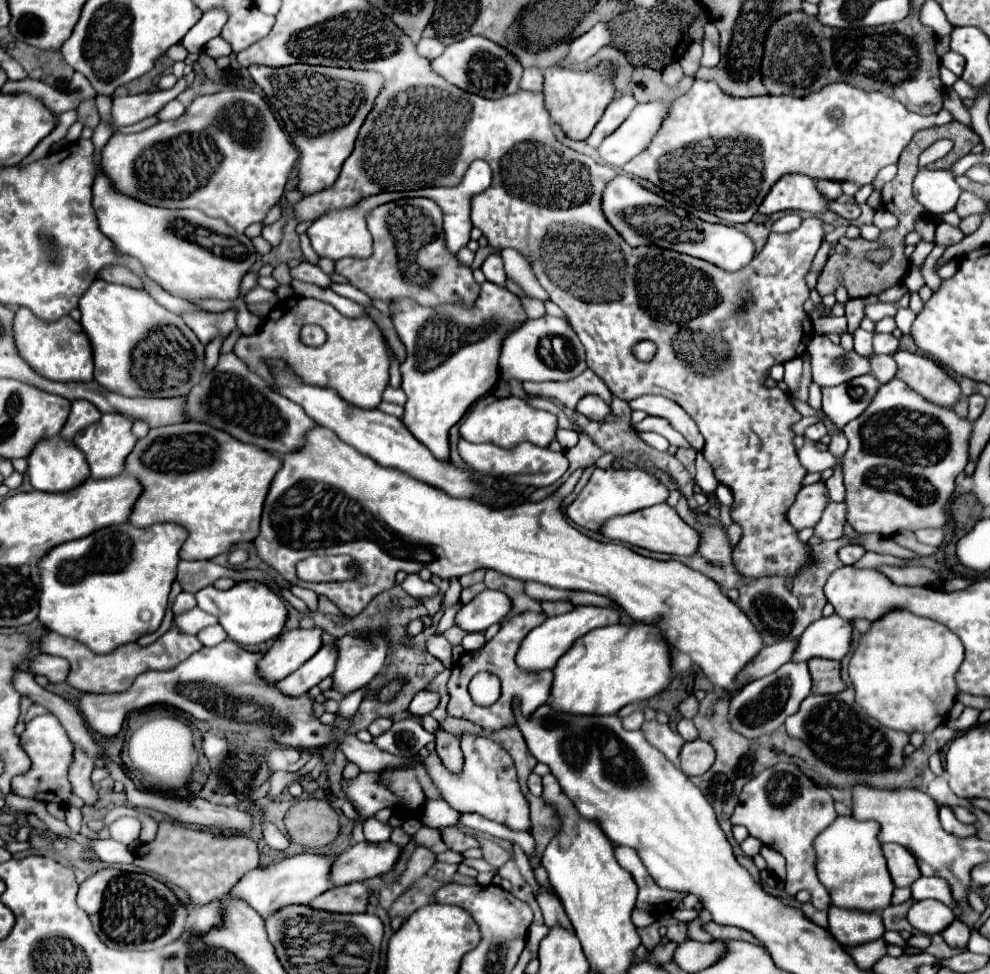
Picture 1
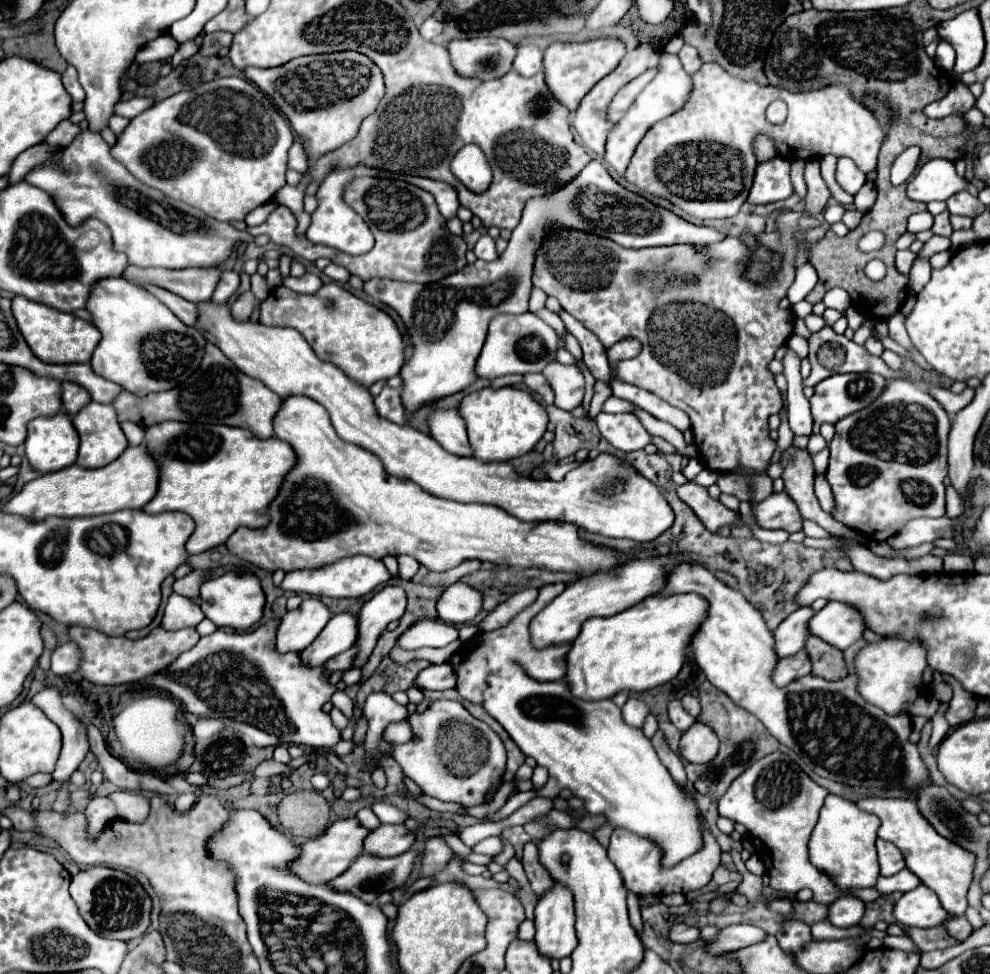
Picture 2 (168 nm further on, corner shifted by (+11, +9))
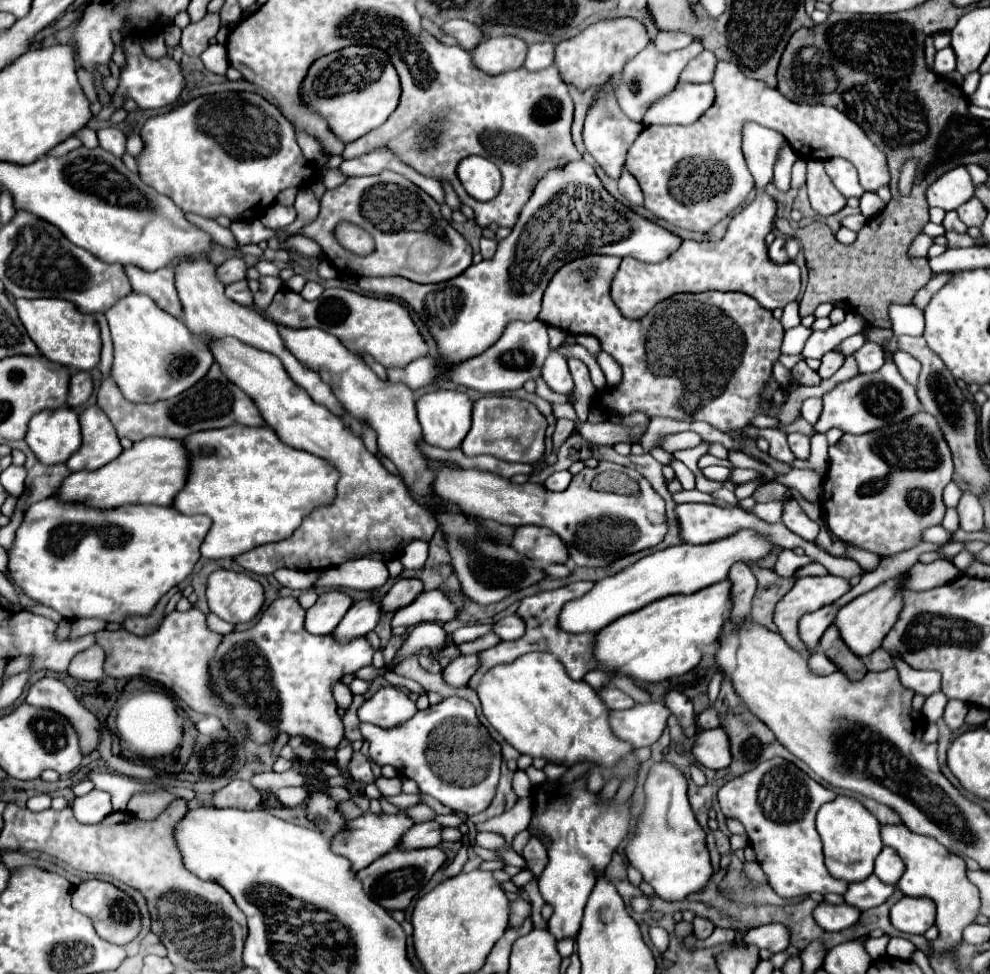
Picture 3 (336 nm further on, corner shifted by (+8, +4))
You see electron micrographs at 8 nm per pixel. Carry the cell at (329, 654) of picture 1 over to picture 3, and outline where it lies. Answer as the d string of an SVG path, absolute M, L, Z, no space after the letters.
M364 599L354 603L340 625L334 629L336 639L352 639L356 635L368 635L380 621L382 607L372 599Z

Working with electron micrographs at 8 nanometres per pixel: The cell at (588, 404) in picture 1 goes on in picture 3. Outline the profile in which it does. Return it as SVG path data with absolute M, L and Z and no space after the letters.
M550 351L550 355L546 357L542 365L542 379L548 383L548 387L552 387L552 391L558 393L568 393L574 389L568 363L558 351Z

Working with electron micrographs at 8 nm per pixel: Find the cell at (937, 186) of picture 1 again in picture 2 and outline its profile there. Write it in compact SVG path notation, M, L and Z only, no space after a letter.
M929 160L919 168L919 172L907 184L907 196L917 202L933 202L947 200L949 196L961 192L965 188L965 180L957 176L953 162L949 160Z

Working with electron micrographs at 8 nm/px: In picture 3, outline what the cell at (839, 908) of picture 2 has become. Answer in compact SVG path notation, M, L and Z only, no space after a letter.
M822 901L816 909L814 909L814 919L816 923L824 929L824 931L842 931L852 927L860 917L860 911L852 905L832 905Z

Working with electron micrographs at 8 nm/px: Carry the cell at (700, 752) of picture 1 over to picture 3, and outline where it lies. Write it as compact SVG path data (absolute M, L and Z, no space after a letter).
M722 727L702 731L694 743L692 753L708 769L726 769L732 763L730 739Z

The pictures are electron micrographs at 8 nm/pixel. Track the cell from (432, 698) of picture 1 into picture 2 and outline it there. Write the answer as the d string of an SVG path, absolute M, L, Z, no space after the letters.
M445 662L445 664L431 664L431 668L425 668L417 674L415 688L419 690L447 690L455 686L455 676L453 676L453 668Z

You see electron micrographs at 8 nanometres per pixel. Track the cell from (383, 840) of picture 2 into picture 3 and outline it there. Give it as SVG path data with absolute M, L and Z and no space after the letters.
M438 821L418 823L408 831L408 835L404 835L400 847L436 847L442 843L444 829L446 827L440 825Z

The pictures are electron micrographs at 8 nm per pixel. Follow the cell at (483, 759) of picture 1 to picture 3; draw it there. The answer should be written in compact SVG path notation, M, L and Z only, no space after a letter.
M448 697L438 705L418 711L412 719L392 729L360 723L360 733L370 743L370 759L374 763L396 767L400 775L414 779L422 793L434 797L442 805L468 815L476 815L490 807L498 787L502 753L500 745L478 721L470 701Z

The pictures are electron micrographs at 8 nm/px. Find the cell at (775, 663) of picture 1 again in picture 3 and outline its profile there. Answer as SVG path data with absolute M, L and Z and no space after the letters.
M826 605L826 607L818 609L818 611L806 613L800 619L800 623L798 623L800 637L804 639L804 643L808 645L808 649L816 647L816 643L820 641L820 637L824 635L824 631L834 623L836 613L838 613L836 605Z

